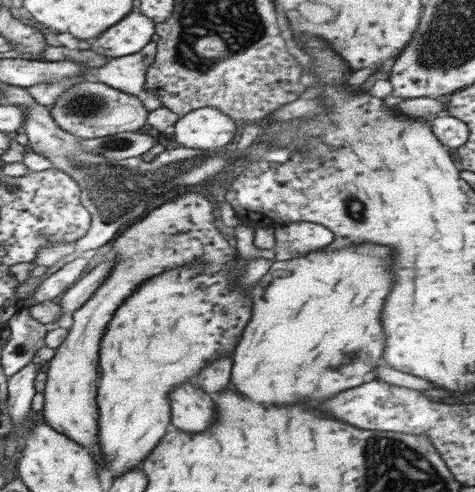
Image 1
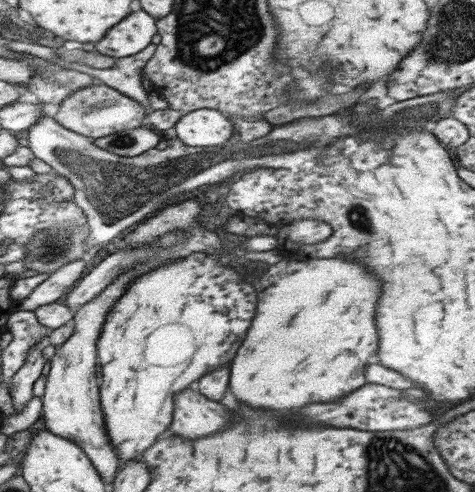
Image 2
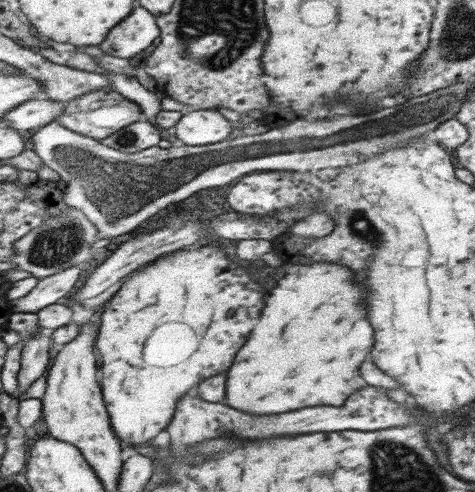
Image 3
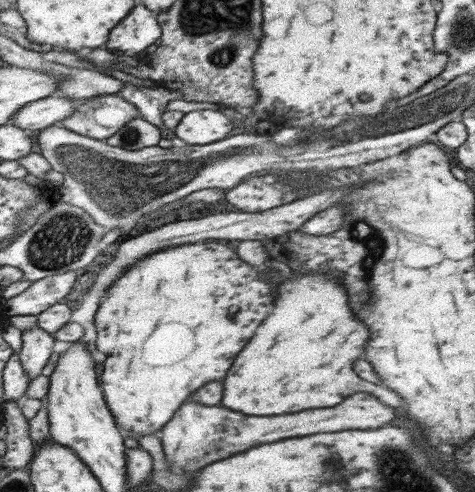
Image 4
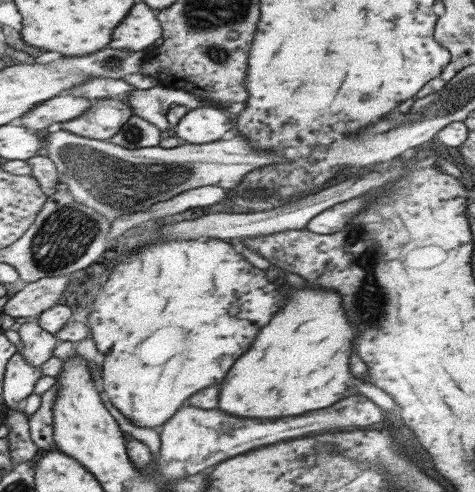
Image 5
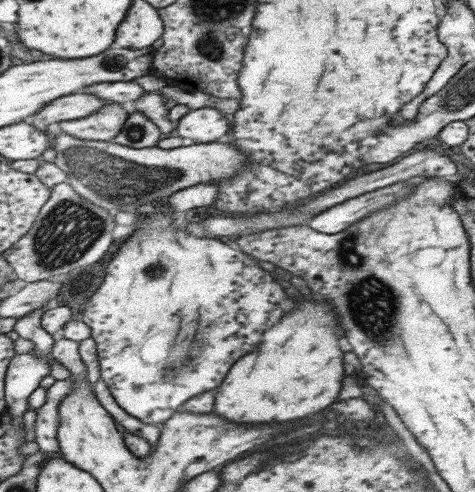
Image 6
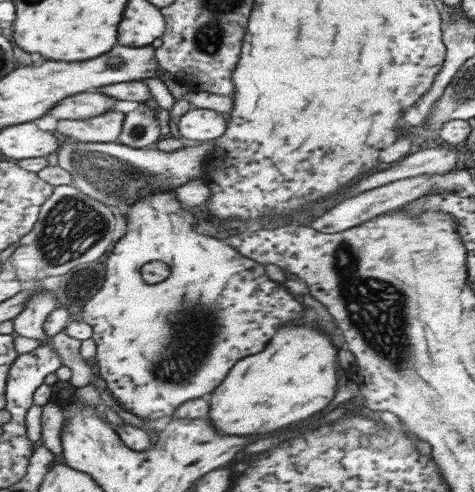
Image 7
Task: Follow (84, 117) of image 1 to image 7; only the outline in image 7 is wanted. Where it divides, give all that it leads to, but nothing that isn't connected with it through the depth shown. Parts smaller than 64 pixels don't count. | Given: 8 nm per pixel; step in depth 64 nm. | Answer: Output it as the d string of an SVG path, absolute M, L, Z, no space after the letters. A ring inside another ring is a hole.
M107 110L105 114L87 118L87 120L59 120L55 122L55 130L69 140L81 144L113 144L117 142L123 128L125 114Z

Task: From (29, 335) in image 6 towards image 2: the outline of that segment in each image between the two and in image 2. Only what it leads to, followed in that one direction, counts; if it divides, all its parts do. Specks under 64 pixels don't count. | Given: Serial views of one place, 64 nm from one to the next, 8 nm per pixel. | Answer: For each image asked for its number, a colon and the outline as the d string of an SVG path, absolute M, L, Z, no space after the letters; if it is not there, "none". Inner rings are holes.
2: M47 338L41 340L39 344L35 344L31 348L31 352L27 354L25 364L19 368L19 372L11 378L9 384L9 394L11 394L11 402L13 402L13 410L15 414L21 412L21 408L33 398L33 384L35 380L47 370L47 360L41 356L43 346L47 346Z
3: M39 332L25 342L21 352L21 370L17 376L17 400L21 400L23 392L27 392L29 386L45 374L45 366L49 366L51 362L47 356L49 344L53 344L53 340L47 332Z
4: M31 328L31 330L25 330L21 332L21 352L19 352L19 362L21 362L21 368L25 370L25 374L33 380L39 376L41 368L47 364L51 352L53 352L53 342L55 338L41 330L41 328Z
5: M35 318L21 324L17 332L21 336L19 340L23 342L21 356L25 358L25 362L29 366L41 366L45 360L49 360L53 356L57 338L51 332L43 330Z

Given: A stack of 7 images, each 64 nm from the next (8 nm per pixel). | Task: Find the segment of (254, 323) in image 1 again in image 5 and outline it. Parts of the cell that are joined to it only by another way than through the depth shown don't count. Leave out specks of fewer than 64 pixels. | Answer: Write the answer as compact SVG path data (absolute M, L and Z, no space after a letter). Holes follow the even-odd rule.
M305 282L305 288L287 290L285 306L287 308L279 308L275 316L257 332L251 348L245 354L241 354L239 360L235 360L235 364L223 378L221 388L219 388L219 402L217 402L219 410L233 414L233 416L243 416L243 418L295 416L295 414L303 414L309 410L331 406L343 398L345 390L355 388L359 394L367 396L373 404L383 408L383 412L391 416L389 420L393 418L401 420L399 416L401 408L395 404L393 398L387 396L387 392L383 392L381 388L375 388L375 384L371 384L369 380L361 382L349 374L347 360L353 354L351 346L353 346L353 338L357 332L345 318L345 312L341 308L343 306L341 294L335 294L333 290L315 290L315 288L309 288L309 284Z

